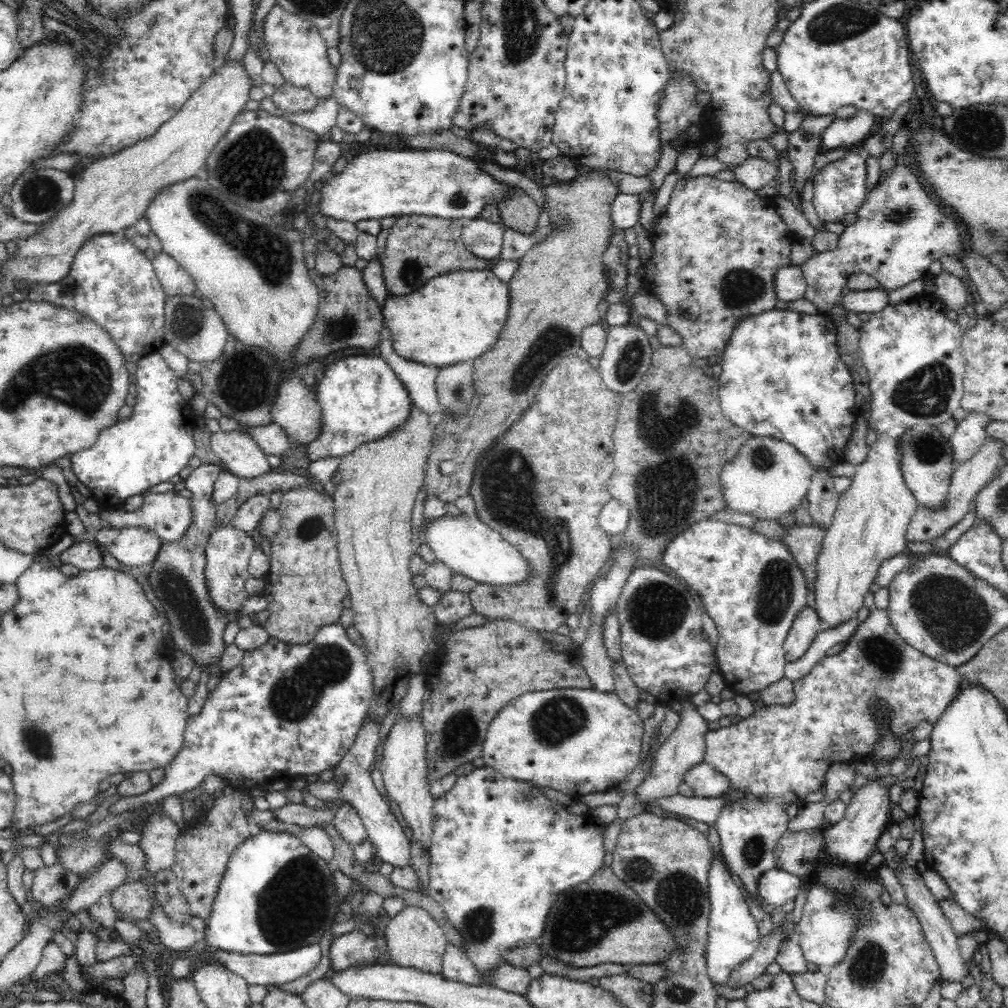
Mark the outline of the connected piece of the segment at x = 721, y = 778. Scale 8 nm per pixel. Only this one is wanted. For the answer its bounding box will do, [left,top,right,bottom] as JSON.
[684,762,730,798]

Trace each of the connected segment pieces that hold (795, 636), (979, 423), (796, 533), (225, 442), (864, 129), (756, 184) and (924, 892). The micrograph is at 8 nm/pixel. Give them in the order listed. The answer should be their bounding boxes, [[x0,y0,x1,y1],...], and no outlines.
[[784,608,824,662],[950,412,990,468],[784,526,828,592],[210,432,270,480],[820,112,876,152],[730,158,778,192],[900,866,970,984]]

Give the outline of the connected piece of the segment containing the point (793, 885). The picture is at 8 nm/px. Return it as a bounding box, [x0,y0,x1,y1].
[756,868,806,908]

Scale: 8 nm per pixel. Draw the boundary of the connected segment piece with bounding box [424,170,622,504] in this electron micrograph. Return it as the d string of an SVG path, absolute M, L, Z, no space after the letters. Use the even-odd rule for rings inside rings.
M578 170L574 180L542 188L542 212L548 214L552 230L524 258L518 260L518 268L506 284L510 292L508 320L500 332L496 346L474 362L476 394L468 408L470 412L462 420L454 420L450 412L446 412L446 420L436 422L432 444L434 448L428 456L428 470L424 478L428 490L426 496L438 496L444 504L448 504L460 496L470 494L474 464L482 456L482 452L492 446L496 438L504 434L516 420L520 420L526 408L530 408L532 398L540 390L540 384L544 384L548 372L552 372L552 368L556 368L566 356L574 356L578 350L582 350L584 328L600 322L598 304L606 300L606 292L610 292L608 272L604 268L604 252L608 250L610 238L616 232L616 226L612 222L612 206L620 198L620 194L620 186L610 180L608 170L592 170L588 174L580 174ZM446 460L452 460L456 464L456 470L450 476L440 474L440 464Z

